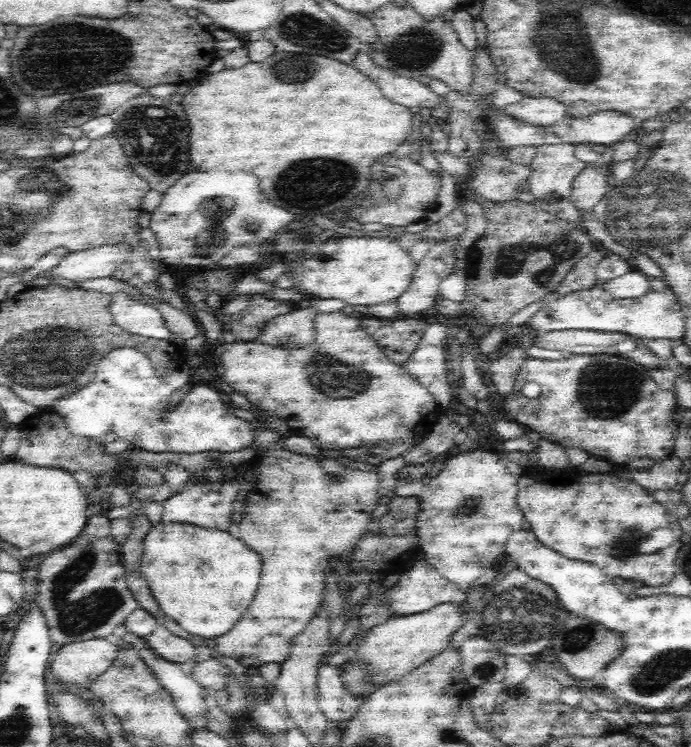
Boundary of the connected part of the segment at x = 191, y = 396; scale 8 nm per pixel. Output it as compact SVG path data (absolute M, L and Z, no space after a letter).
M134 348L112 350L100 360L95 378L83 390L58 398L54 404L45 408L38 408L39 415L60 418L64 421L66 431L72 435L84 438L95 438L101 444L108 444L115 440L125 440L134 443L133 447L147 452L174 452L175 454L198 454L210 451L222 453L235 452L251 447L256 431L245 419L236 417L227 408L223 394L207 384L193 385L186 397L175 406L169 406L172 393L188 383L189 368L186 363L180 366L176 373L158 376L152 362Z

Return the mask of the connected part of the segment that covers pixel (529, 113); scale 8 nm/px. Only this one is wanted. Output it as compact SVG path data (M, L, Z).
M524 97L516 104L505 106L503 111L513 118L537 127L552 126L560 122L560 119L569 117L566 106L561 102L544 97Z

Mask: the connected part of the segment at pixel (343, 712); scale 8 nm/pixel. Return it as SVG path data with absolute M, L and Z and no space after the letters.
M328 662L320 663L318 667L317 696L325 717L332 722L352 718L361 705L358 703L358 695L346 689L342 667Z

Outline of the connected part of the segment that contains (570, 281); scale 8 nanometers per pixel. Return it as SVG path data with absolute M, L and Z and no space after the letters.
M596 246L594 250L576 262L572 270L560 281L555 292L560 296L566 296L579 290L600 286L595 277L595 270L600 260L602 260L602 249Z

